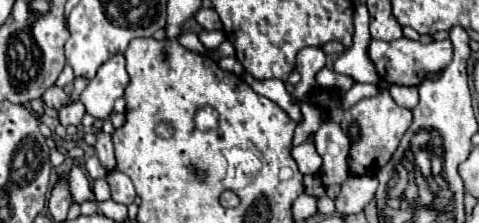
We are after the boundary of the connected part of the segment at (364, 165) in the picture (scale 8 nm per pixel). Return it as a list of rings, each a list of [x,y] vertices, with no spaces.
[[[318,89],[312,101],[318,107],[326,109],[328,115],[330,115],[330,119],[336,121],[336,123],[340,123],[340,127],[344,131],[348,129],[348,123],[350,121],[354,121],[354,119],[358,121],[360,139],[350,145],[350,153],[348,153],[348,165],[350,165],[350,173],[352,175],[374,175],[392,157],[392,153],[396,151],[402,135],[408,131],[408,127],[412,123],[412,111],[410,109],[404,109],[404,107],[398,107],[394,103],[394,99],[390,97],[388,89],[382,89],[376,97],[368,97],[368,99],[358,101],[348,111],[342,111],[340,109],[340,97],[338,97],[336,91]]]

